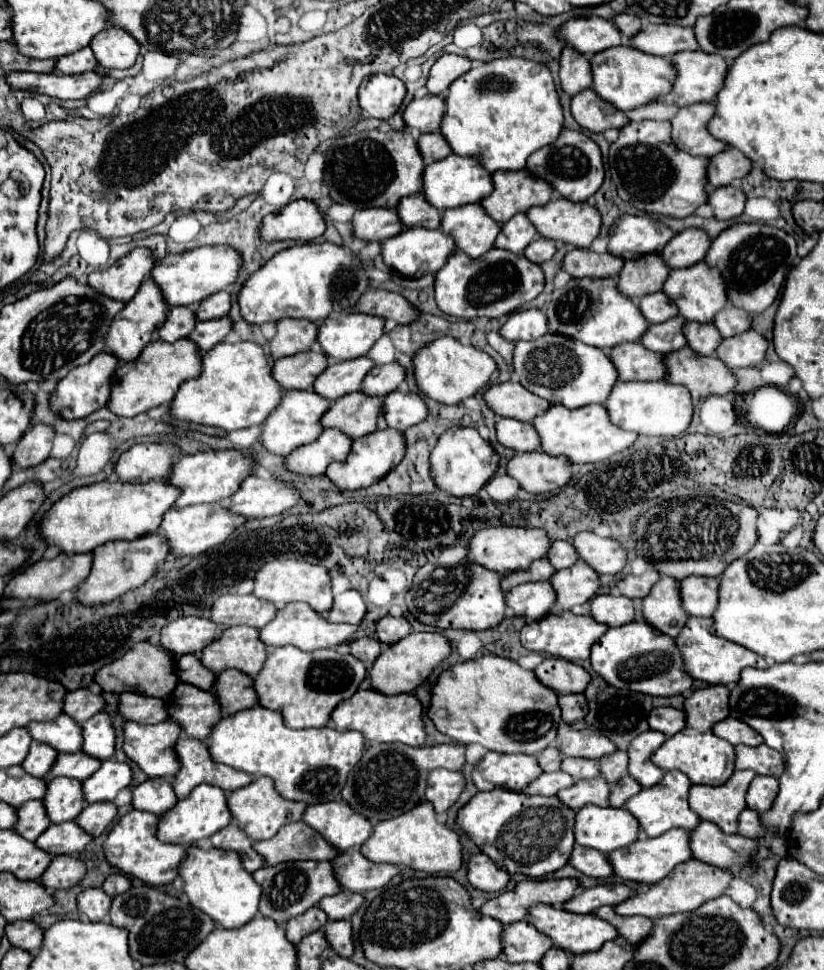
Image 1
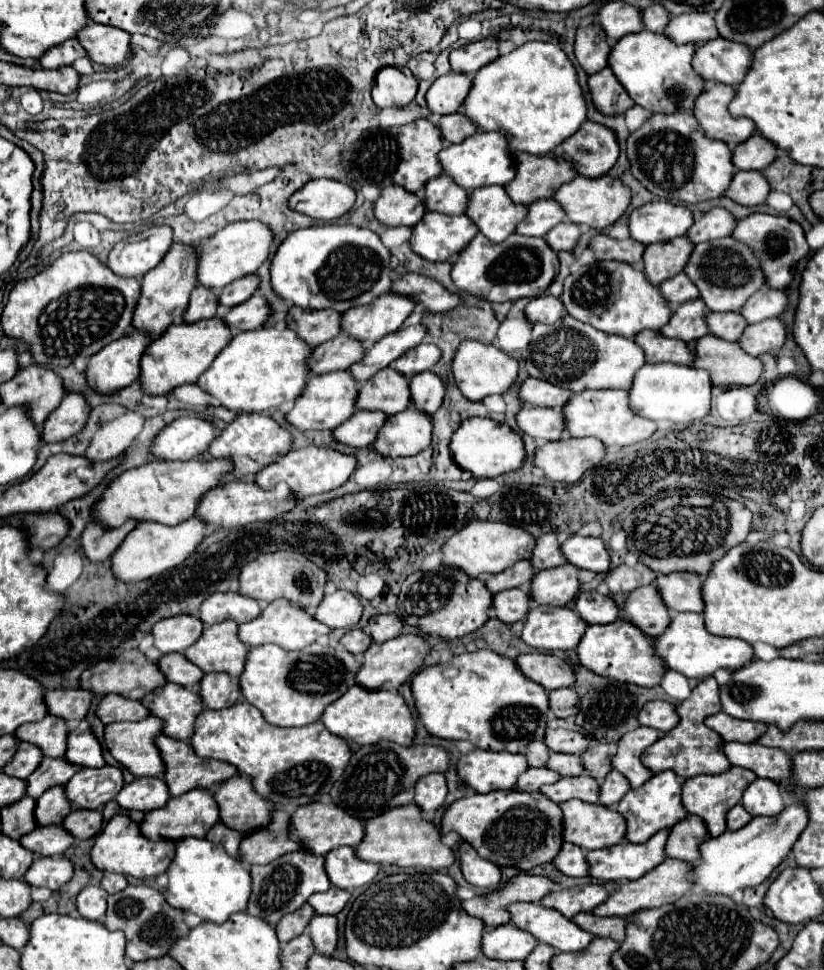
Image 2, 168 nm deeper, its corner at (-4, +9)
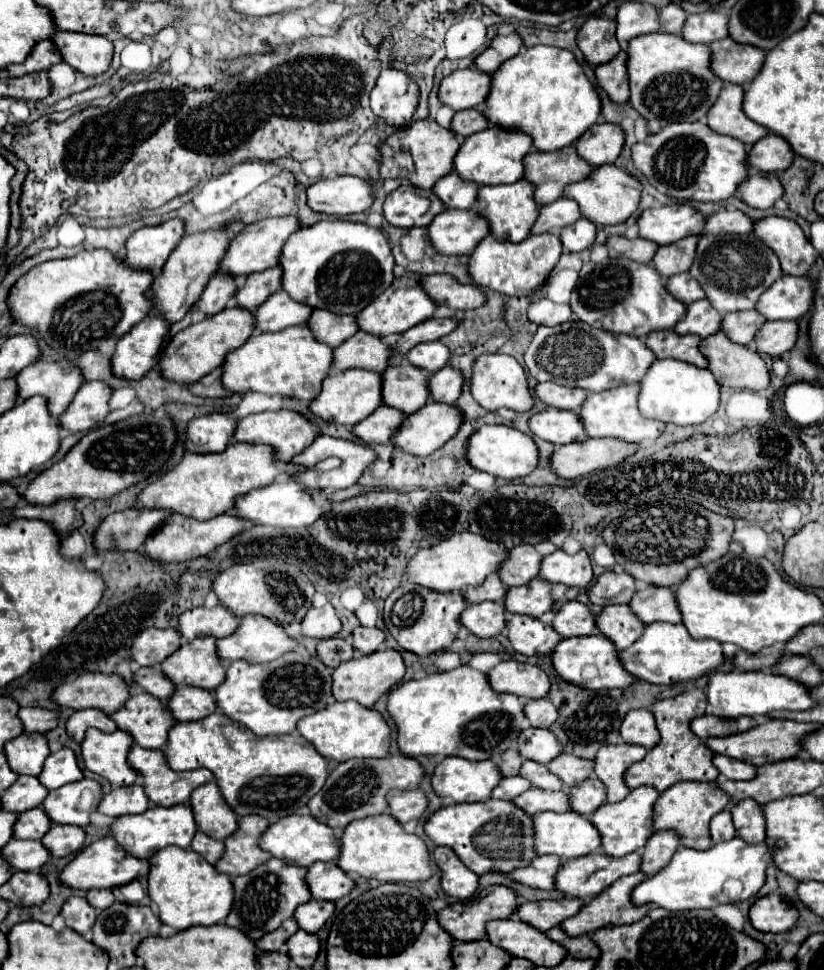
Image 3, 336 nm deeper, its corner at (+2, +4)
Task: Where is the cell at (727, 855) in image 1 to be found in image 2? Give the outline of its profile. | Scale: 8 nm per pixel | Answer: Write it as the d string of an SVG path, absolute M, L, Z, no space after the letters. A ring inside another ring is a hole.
M688 815L684 821L672 827L672 833L666 843L666 855L684 859L688 863L700 861L700 845L710 837L708 827L700 817Z

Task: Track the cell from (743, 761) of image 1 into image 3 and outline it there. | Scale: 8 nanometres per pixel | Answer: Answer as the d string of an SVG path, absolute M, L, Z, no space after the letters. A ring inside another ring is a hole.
M720 754L712 758L712 764L728 780L746 780L746 778L752 778L754 774L754 766L748 766L746 762L736 762L734 758L720 756Z

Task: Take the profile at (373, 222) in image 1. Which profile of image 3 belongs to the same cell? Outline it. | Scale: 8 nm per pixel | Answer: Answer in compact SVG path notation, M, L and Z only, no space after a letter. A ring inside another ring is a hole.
M400 186L384 202L386 220L398 228L428 226L442 210L444 204L432 190L420 190L416 186Z

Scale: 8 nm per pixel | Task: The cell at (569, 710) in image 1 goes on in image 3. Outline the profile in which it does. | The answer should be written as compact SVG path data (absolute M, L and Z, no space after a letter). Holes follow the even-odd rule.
M548 698L528 700L524 704L524 716L534 728L548 728L552 726L552 722L556 722L556 708L552 706L552 702L548 702Z

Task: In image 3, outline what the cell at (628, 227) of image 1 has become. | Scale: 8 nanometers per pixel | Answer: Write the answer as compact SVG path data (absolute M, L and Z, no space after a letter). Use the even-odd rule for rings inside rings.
M668 204L644 210L638 218L640 236L658 244L672 244L684 236L702 234L706 216L690 204Z

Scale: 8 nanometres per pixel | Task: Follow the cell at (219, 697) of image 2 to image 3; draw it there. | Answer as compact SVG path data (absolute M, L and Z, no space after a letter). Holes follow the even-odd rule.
M178 686L172 696L166 700L166 708L178 722L202 720L204 716L216 710L216 702L212 692L196 690L192 686Z

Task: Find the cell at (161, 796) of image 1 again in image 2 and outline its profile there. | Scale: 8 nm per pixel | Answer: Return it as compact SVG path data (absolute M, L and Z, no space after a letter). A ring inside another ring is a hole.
M140 777L134 779L132 783L126 783L122 787L122 791L118 793L116 801L120 807L132 811L152 811L152 809L160 809L162 805L166 805L166 801L170 799L166 781L162 777Z

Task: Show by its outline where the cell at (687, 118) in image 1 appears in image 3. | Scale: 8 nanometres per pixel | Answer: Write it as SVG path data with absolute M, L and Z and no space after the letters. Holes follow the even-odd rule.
M726 84L724 90L720 92L718 102L708 112L708 126L720 134L734 136L752 146L754 142L758 142L768 134L768 128L752 122L744 114L742 100L744 100L744 88L738 84Z

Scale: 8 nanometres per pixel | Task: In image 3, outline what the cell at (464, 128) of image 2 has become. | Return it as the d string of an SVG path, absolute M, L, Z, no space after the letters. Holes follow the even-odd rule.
M474 108L456 112L456 116L452 120L452 130L456 132L456 136L460 140L462 138L468 138L468 136L472 136L472 134L476 134L480 130L486 130L486 128L490 128L488 118L482 112L474 110Z

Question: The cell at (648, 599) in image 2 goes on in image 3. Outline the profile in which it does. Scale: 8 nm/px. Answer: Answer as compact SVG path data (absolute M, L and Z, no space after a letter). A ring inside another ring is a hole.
M606 606L596 616L596 628L602 636L612 640L616 650L632 646L644 632L644 624L632 614L628 606Z

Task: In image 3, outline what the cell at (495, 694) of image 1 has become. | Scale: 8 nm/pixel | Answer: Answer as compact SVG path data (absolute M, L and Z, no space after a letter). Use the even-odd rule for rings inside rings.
M458 666L450 672L436 672L420 680L408 680L398 684L386 704L388 714L392 716L398 730L398 748L410 758L418 756L460 756L466 760L492 760L498 762L500 754L508 748L514 748L516 734L526 726L522 700L514 694L496 694L488 686L484 672L472 670L470 666Z

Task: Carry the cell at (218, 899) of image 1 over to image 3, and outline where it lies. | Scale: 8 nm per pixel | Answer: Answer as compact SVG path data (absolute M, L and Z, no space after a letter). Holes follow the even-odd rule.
M166 846L158 850L150 860L148 896L158 906L158 918L162 924L174 930L186 930L190 926L222 924L232 908L232 882L228 874L220 874L212 864L204 862L194 850L178 846Z

